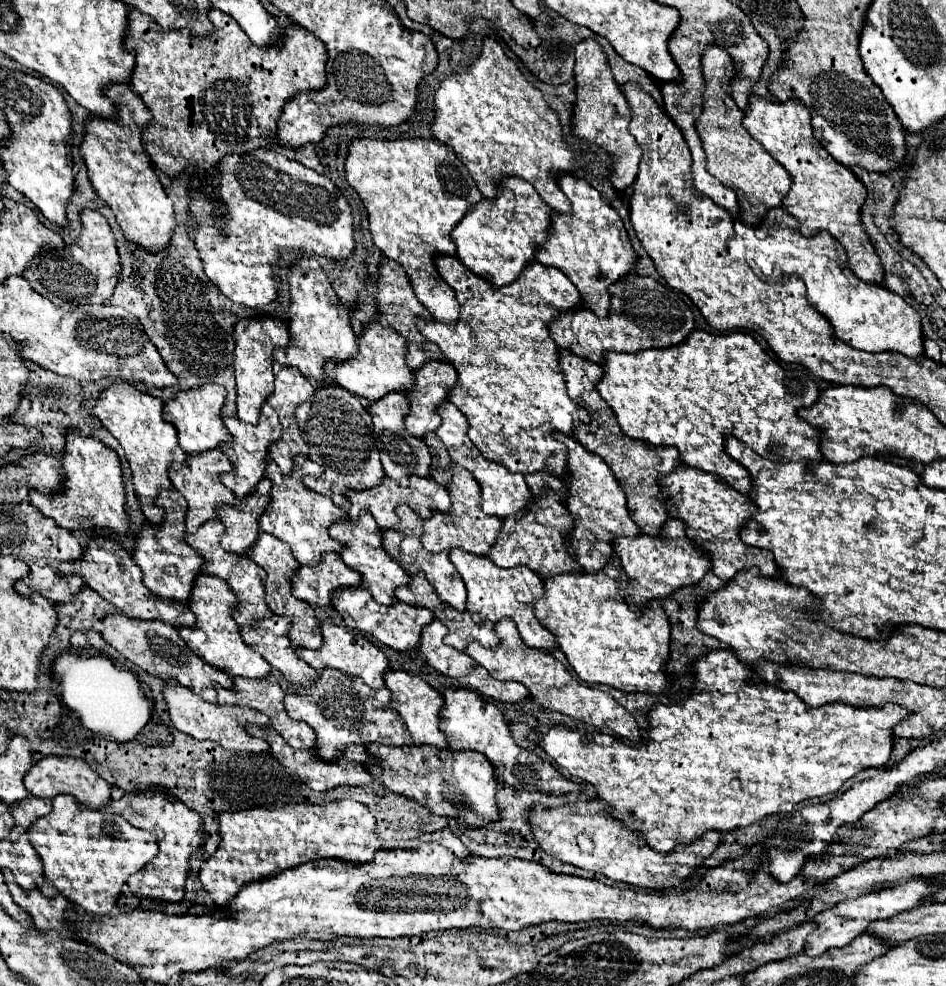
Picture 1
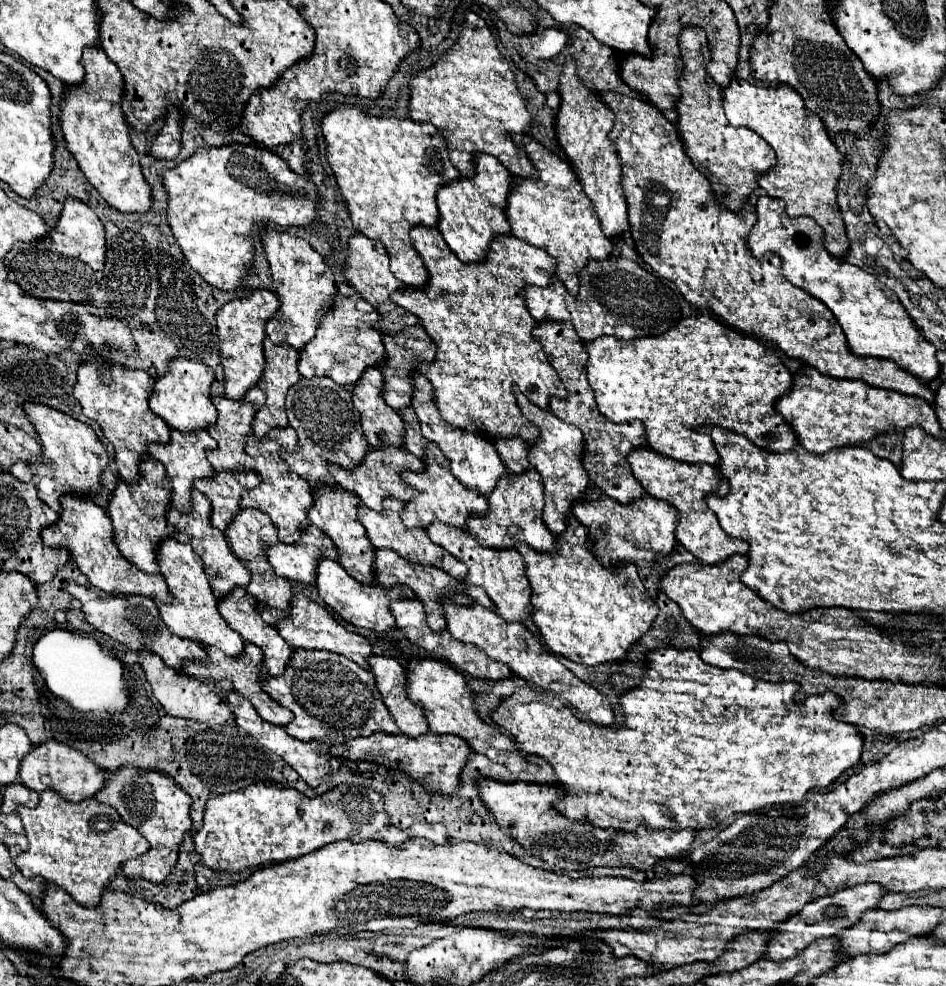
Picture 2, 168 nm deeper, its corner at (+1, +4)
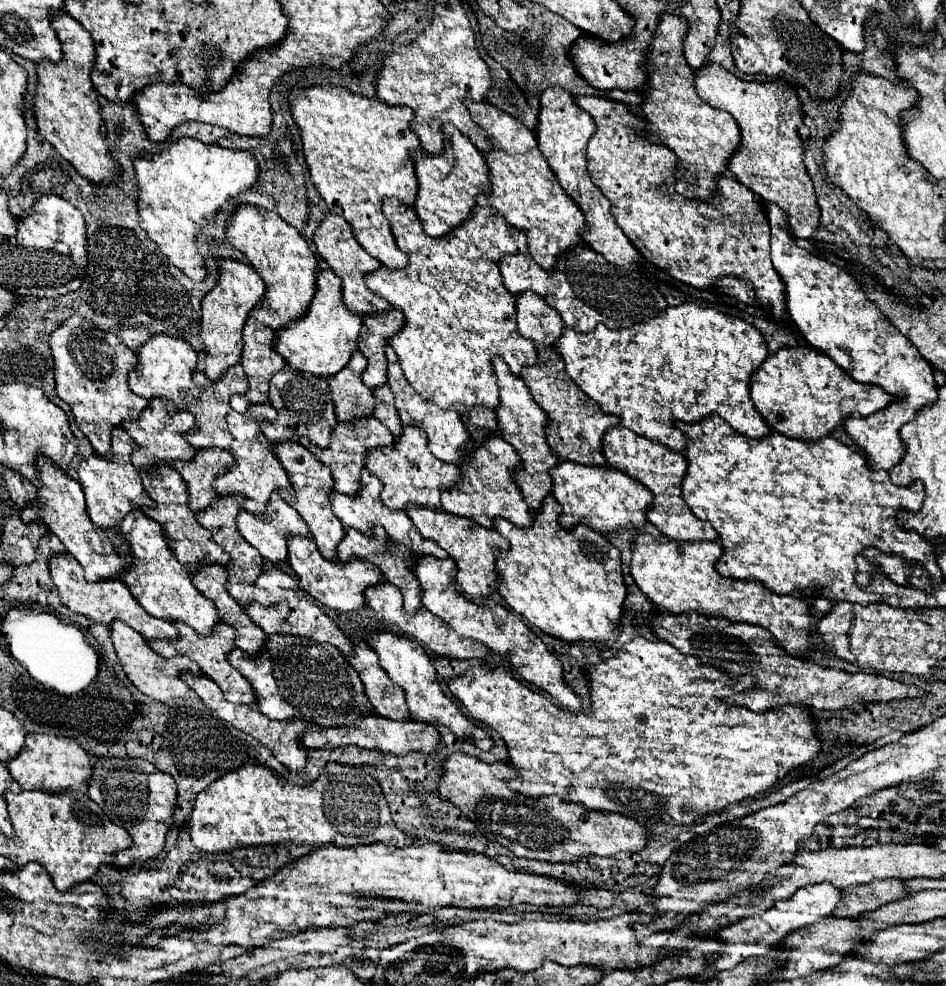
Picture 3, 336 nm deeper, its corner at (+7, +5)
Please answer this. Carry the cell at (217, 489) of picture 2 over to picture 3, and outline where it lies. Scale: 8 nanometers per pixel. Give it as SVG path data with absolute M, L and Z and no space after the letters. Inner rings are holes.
M196 449L194 461L174 461L176 471L188 485L188 505L192 511L208 507L218 497L212 483L232 465L234 459L226 449Z

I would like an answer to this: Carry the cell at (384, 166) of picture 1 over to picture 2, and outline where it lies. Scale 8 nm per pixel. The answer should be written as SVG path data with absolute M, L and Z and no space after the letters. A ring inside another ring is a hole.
M358 108L332 110L328 116L324 116L322 132L328 146L328 162L348 204L354 228L370 240L380 240L386 246L390 254L390 270L402 284L410 288L424 288L430 276L420 254L412 246L410 230L416 226L436 228L440 216L436 206L436 194L440 184L462 178L450 160L444 134L432 124L414 122L410 118L376 118L364 114Z

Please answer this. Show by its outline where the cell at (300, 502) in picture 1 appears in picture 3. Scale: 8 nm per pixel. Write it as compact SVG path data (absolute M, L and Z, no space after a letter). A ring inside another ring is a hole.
M254 403L254 405L250 405L250 411L246 411L246 413L230 411L226 415L228 429L234 435L234 443L230 445L230 453L234 457L234 467L230 467L228 473L224 473L222 477L218 477L214 481L214 489L220 495L242 493L244 495L244 503L242 505L244 505L246 511L250 511L250 513L264 513L266 503L270 499L270 493L278 491L278 489L288 489L290 491L290 479L288 479L284 467L280 465L280 461L276 459L276 455L272 453L264 433L260 433L256 439L252 439L254 419L274 421L276 419L276 409L270 403Z

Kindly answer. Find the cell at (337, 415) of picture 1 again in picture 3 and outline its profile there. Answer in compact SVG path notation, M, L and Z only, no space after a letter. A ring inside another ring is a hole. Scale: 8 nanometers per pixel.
M286 365L280 373L276 373L270 379L268 399L270 399L270 405L278 411L278 419L274 423L260 423L260 429L268 437L268 441L272 441L272 443L278 439L298 441L304 435L316 445L330 443L330 435L332 435L338 419L336 419L334 403L330 397L330 387L324 377L302 373L302 371L290 369Z

